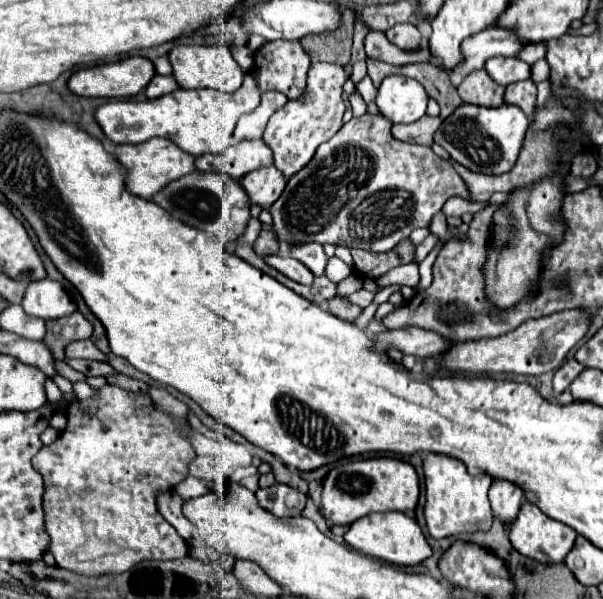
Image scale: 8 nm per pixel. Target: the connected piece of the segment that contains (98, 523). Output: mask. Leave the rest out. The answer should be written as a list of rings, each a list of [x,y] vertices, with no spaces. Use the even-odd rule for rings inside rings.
[[[104,385],[100,389],[96,389],[96,395],[92,399],[76,399],[66,407],[66,429],[58,435],[58,439],[54,443],[50,443],[48,447],[42,447],[34,459],[32,465],[34,469],[44,477],[46,483],[46,493],[44,493],[44,511],[46,511],[46,529],[48,535],[52,539],[50,543],[50,553],[54,555],[58,567],[80,573],[80,575],[88,575],[88,577],[98,577],[98,575],[112,575],[112,573],[124,573],[126,569],[138,565],[140,561],[166,561],[166,559],[180,559],[188,555],[188,543],[184,539],[180,539],[180,535],[176,533],[176,529],[160,515],[156,499],[160,493],[164,491],[172,491],[180,481],[186,479],[188,475],[188,465],[190,461],[194,461],[196,453],[194,447],[188,439],[188,435],[184,433],[184,429],[162,409],[158,409],[158,405],[150,399],[150,395],[146,393],[130,393],[124,391],[116,385]]]

